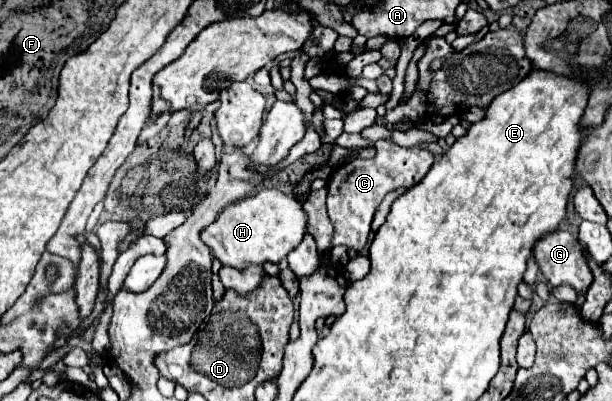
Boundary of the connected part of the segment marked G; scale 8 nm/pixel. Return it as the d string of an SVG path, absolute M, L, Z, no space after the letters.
M556 230L544 236L534 246L534 258L552 286L568 284L584 296L594 280L582 244L568 230Z

